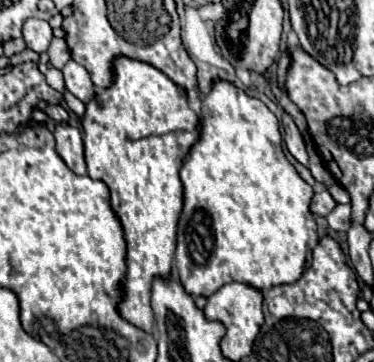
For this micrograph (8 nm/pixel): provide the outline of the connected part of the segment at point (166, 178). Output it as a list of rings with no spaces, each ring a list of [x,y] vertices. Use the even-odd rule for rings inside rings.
[[[127,56],[113,60],[113,84],[99,90],[85,108],[81,124],[87,174],[107,184],[111,206],[123,224],[127,240],[125,300],[119,304],[119,312],[127,322],[151,332],[151,282],[155,276],[169,276],[173,266],[175,232],[183,208],[179,168],[193,140],[197,140],[197,114],[169,76]]]

